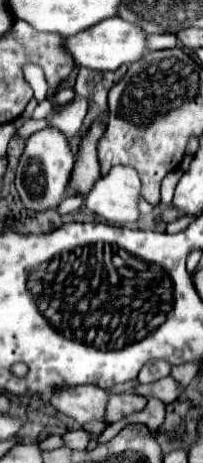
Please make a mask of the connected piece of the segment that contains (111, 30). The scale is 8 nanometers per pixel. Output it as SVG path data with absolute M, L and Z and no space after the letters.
M111 17L111 19L103 19L95 27L89 27L87 31L65 37L63 49L73 57L73 61L79 67L97 69L97 71L115 71L123 63L139 61L147 51L147 43L145 43L145 33L139 31L139 27L135 27L133 23L127 23L119 17Z

